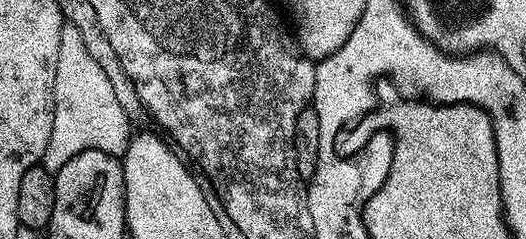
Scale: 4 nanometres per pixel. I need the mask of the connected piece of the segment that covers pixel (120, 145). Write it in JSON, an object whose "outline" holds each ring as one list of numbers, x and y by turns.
{"outline":[[64,24,60,34,58,45,58,69,54,73,54,93,52,94,52,108,54,109,54,125,50,133,50,141,46,145,42,165,47,171,55,172,70,161,70,157,78,157,83,151,98,150,107,155,123,156,128,148,130,130,128,131,129,112,118,105,118,96,110,86,110,80,106,78,104,70,97,65,86,50,86,44,82,42,82,33,74,29,74,25]]}

